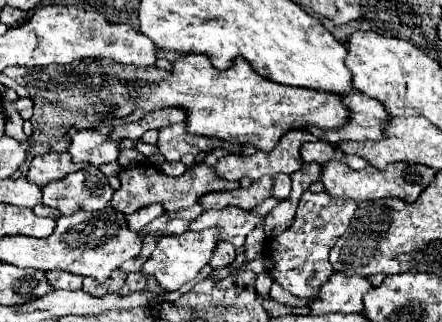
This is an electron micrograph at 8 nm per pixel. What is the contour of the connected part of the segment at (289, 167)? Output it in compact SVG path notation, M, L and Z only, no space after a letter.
M291 130L281 136L279 144L271 152L255 152L251 156L241 156L241 154L225 154L219 158L215 164L215 172L219 176L225 176L227 180L241 180L241 178L251 178L259 180L265 174L293 174L303 166L301 160L301 146L311 140L311 134L305 130Z

